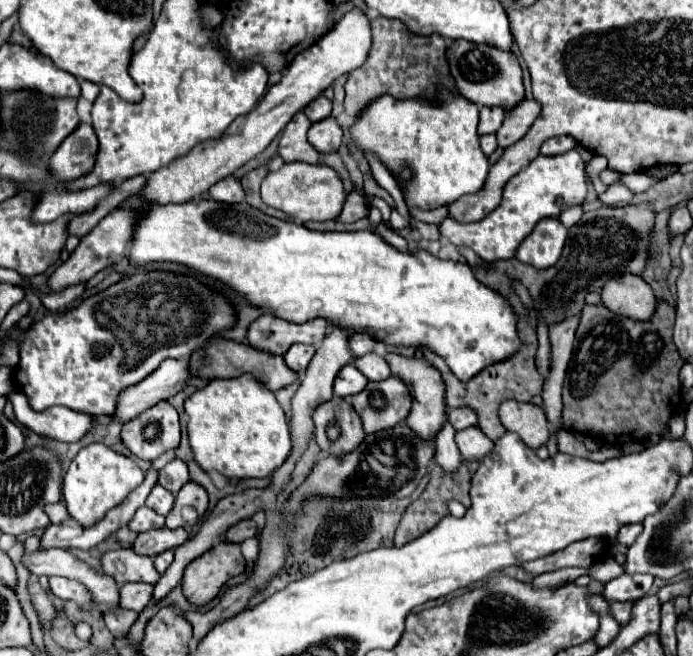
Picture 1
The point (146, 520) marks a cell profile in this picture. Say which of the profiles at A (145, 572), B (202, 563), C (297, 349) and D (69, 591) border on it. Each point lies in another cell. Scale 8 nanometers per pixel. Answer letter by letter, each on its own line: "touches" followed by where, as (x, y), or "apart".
A: apart
B: apart
C: apart
D: apart

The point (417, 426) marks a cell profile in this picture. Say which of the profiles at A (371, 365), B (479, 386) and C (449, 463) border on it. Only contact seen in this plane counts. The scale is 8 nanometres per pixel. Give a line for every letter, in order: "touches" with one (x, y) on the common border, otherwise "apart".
A: touches (387, 362)
B: touches (441, 378)
C: touches (439, 431)

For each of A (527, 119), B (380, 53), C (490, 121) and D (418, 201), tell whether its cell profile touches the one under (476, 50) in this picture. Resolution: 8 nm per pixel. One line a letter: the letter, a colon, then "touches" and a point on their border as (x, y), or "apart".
A: touches (515, 105)
B: touches (448, 67)
C: touches (493, 106)
D: touches (467, 99)

